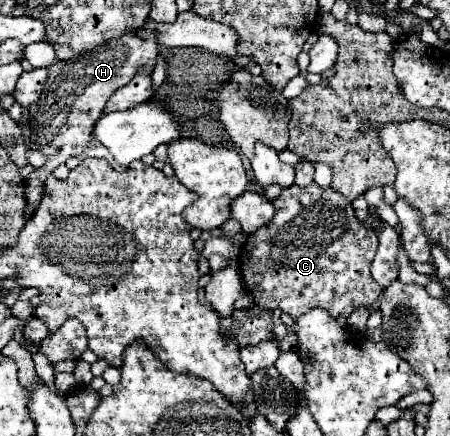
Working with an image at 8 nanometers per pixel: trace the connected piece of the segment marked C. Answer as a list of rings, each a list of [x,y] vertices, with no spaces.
[[[318,184],[310,186],[290,186],[280,192],[278,198],[272,200],[276,214],[270,220],[270,226],[260,226],[254,234],[246,236],[242,246],[242,278],[246,290],[252,294],[254,304],[264,308],[280,308],[282,312],[298,318],[306,310],[316,306],[326,308],[332,318],[350,316],[356,308],[372,308],[376,298],[382,294],[380,284],[370,274],[370,264],[374,260],[378,248],[378,234],[370,230],[362,220],[356,218],[356,212],[342,194],[336,190],[320,188]]]

